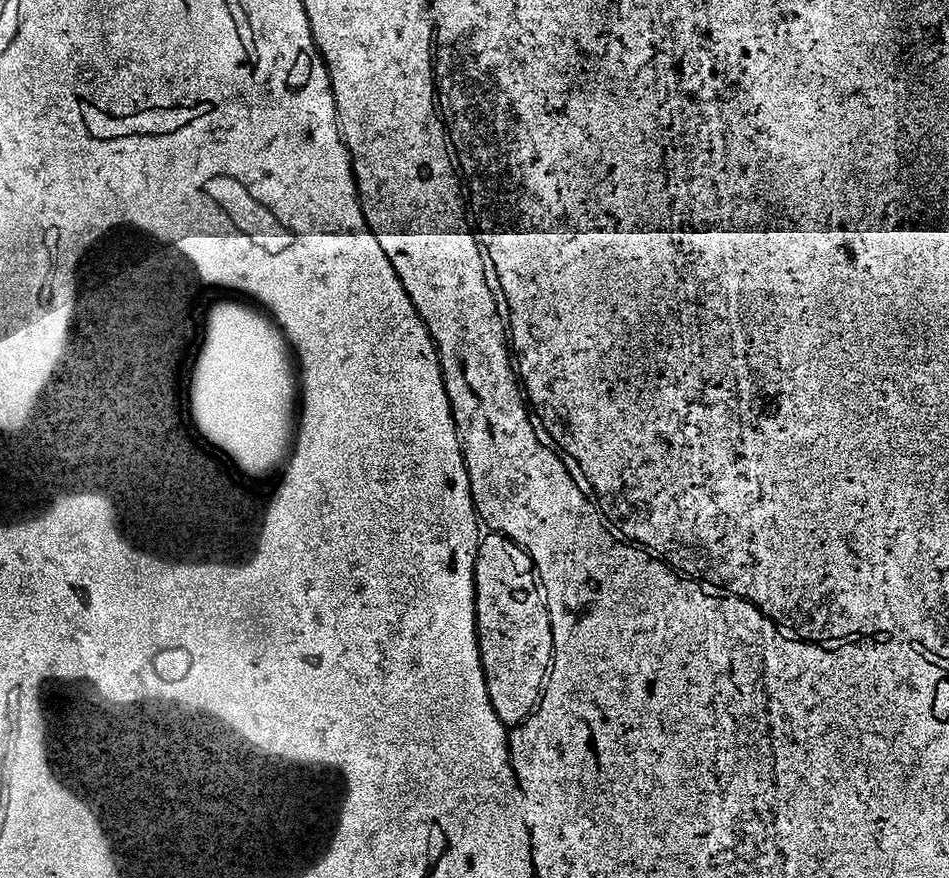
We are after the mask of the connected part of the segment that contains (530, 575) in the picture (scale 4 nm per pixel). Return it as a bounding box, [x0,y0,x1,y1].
[474,534,552,726]

